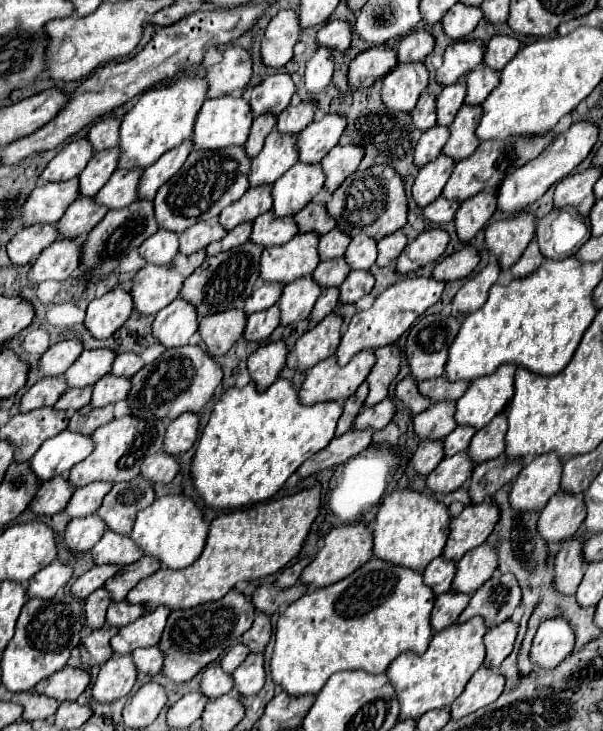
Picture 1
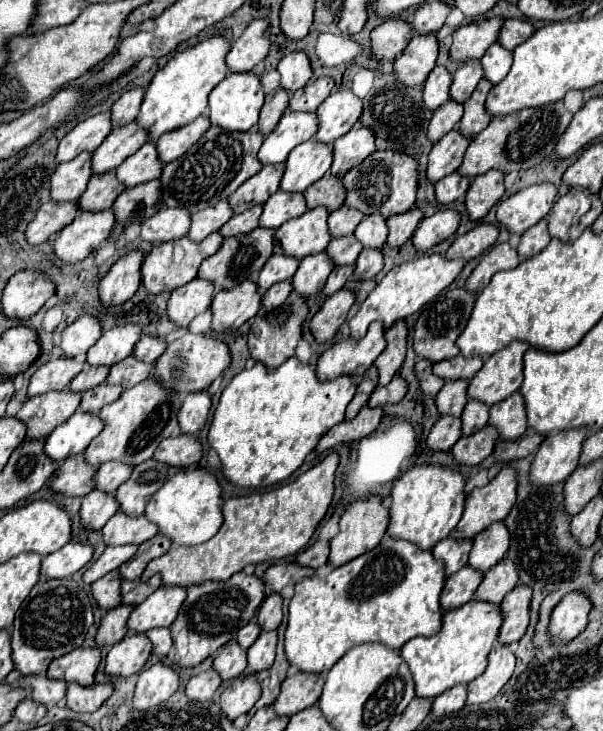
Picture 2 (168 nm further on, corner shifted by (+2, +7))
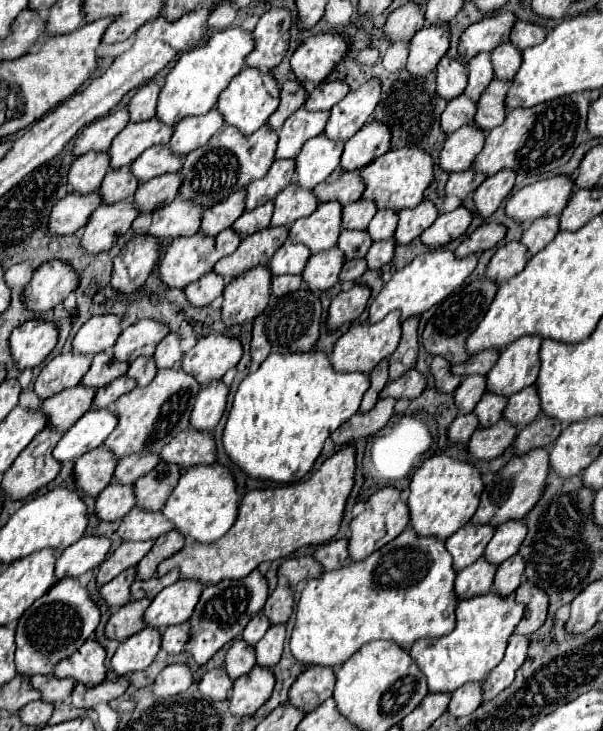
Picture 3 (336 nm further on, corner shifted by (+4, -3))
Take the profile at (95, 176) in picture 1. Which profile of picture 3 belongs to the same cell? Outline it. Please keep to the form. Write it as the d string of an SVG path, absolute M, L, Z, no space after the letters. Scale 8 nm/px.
M157 118L145 120L145 122L129 122L113 140L109 148L111 156L111 168L129 166L137 156L143 154L145 148L155 144L167 144L173 130L167 126L161 126Z

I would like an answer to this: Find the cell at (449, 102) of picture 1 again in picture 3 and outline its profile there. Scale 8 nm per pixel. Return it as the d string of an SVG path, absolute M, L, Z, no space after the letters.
M481 52L477 54L475 58L469 60L467 64L469 68L469 84L465 88L465 94L471 98L471 100L479 100L483 90L489 86L489 82L493 80L493 64L491 64L491 58L489 58L489 52Z

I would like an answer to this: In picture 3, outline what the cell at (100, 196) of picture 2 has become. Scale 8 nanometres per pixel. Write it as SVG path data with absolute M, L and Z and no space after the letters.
M123 166L121 170L109 170L103 184L101 184L101 196L103 196L103 204L111 204L111 202L121 202L129 196L135 194L139 182L137 178L131 174L129 166Z

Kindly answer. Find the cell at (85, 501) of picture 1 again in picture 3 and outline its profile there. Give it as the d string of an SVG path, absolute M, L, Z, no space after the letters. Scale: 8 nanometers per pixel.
M137 454L137 458L121 458L115 470L115 480L121 484L133 484L137 478L151 472L159 462L159 454Z

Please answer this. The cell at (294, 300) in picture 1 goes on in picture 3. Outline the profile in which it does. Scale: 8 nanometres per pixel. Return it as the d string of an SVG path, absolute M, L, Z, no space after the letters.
M337 246L311 254L303 270L303 280L313 292L329 290L339 280L339 272L343 264L345 264L345 256L343 250L339 250Z

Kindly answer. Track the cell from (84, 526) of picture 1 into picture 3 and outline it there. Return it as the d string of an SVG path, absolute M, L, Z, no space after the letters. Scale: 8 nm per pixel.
M111 482L99 496L97 496L97 516L101 520L119 520L135 506L133 484L125 486L119 482Z

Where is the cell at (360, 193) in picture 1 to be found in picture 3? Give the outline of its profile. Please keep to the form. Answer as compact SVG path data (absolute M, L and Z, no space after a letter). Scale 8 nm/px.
M401 148L401 150L389 150L381 158L373 160L369 166L361 170L361 176L367 182L367 188L363 192L365 200L373 200L377 208L391 208L395 212L403 208L413 208L423 200L423 192L433 182L433 158L425 154L421 148Z

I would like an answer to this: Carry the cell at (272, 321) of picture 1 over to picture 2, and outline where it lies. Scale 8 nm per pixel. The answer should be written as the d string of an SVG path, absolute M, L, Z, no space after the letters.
M285 280L285 282L279 282L275 286L271 286L265 294L263 294L263 300L261 300L261 316L273 312L275 308L279 308L287 296L291 294L291 280Z

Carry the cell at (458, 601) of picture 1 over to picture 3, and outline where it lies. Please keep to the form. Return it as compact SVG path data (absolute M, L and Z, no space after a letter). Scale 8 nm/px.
M481 556L477 562L467 566L465 570L459 570L457 580L455 580L457 598L465 600L465 598L471 598L471 596L489 592L491 586L493 586L495 572L497 572L497 566L487 562L485 556Z

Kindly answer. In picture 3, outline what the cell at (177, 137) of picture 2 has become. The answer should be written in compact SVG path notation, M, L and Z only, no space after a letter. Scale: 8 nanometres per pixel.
M209 110L205 118L185 118L185 122L177 122L173 136L169 140L169 148L175 154L189 154L197 148L201 148L209 138L225 126L225 120L221 118L221 112Z

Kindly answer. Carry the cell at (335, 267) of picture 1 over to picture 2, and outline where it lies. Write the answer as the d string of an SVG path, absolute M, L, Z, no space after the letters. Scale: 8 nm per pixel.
M351 234L351 236L331 240L331 244L327 246L325 252L335 266L347 266L347 264L355 264L361 250L363 250L363 246Z

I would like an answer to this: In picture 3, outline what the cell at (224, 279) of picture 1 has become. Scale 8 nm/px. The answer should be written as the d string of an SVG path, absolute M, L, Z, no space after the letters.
M269 226L265 230L255 232L253 236L245 236L233 254L221 258L215 264L215 272L225 276L225 280L229 282L231 278L243 274L245 270L257 264L267 264L275 254L275 250L287 240L287 236L289 236L289 228L285 226L279 228Z

